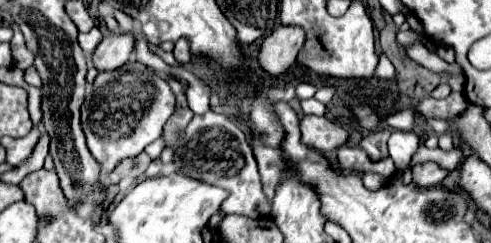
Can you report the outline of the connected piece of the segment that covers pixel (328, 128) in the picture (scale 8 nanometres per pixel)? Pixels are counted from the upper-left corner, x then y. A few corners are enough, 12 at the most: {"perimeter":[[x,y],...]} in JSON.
{"perimeter":[[305,116],[301,142],[317,152],[345,144],[347,132],[325,116]]}

